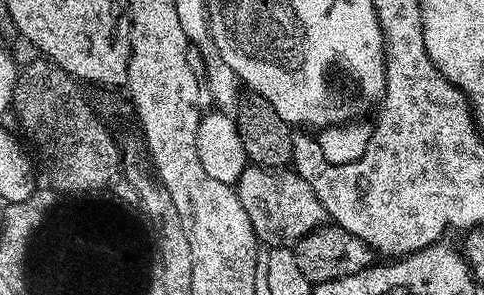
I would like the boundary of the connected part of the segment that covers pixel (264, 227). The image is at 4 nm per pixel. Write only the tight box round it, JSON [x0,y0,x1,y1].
[235,164,327,247]

